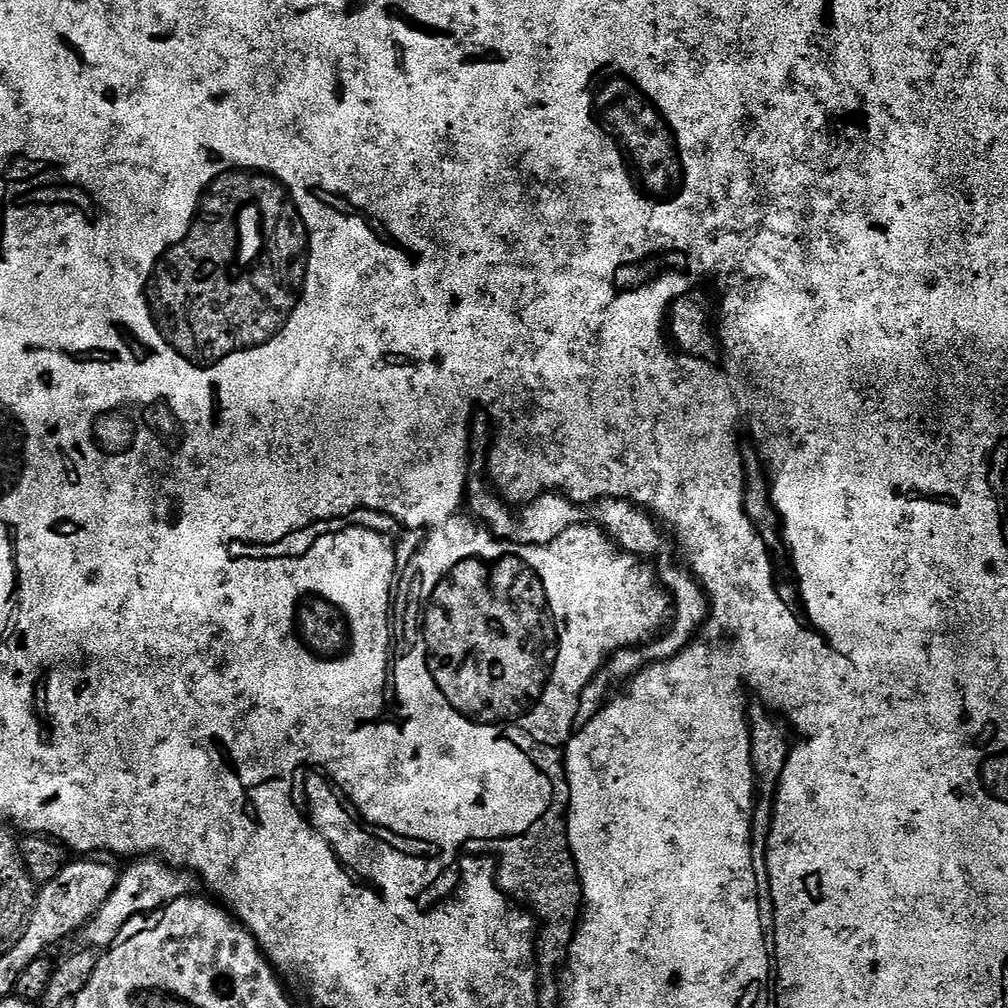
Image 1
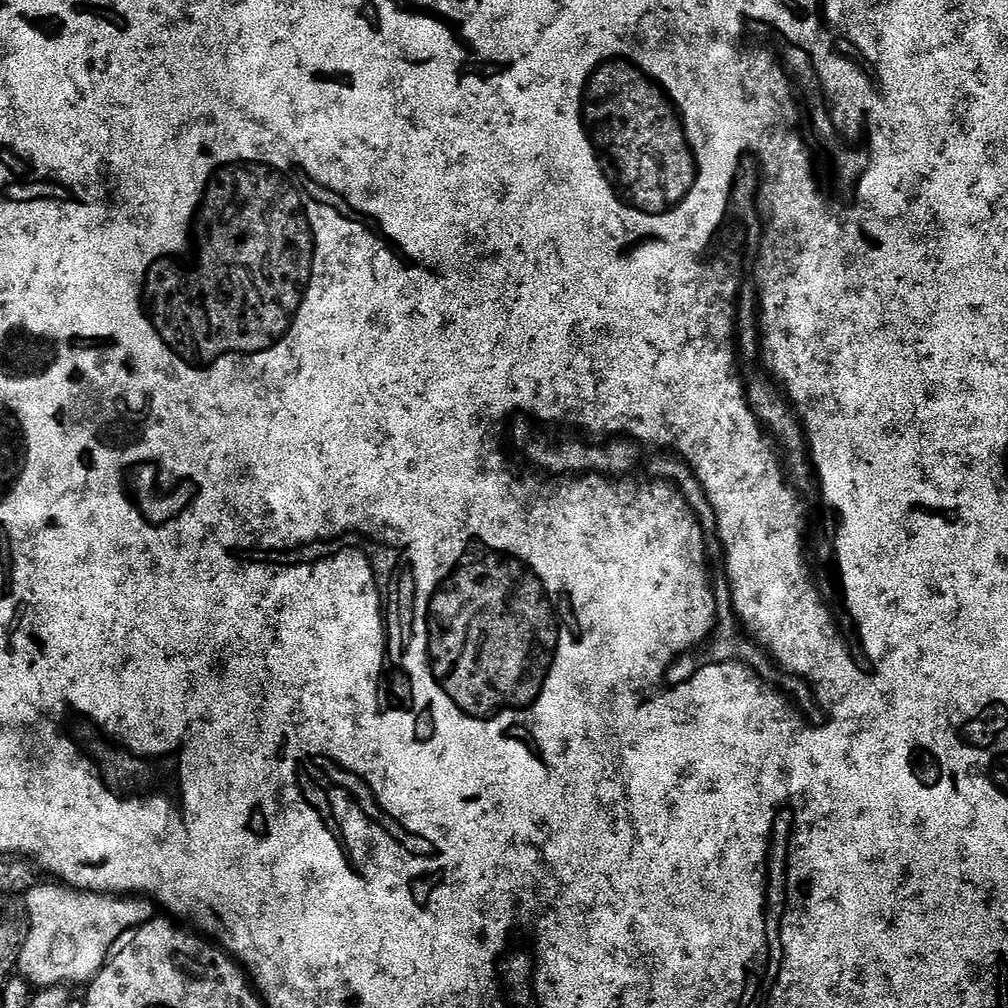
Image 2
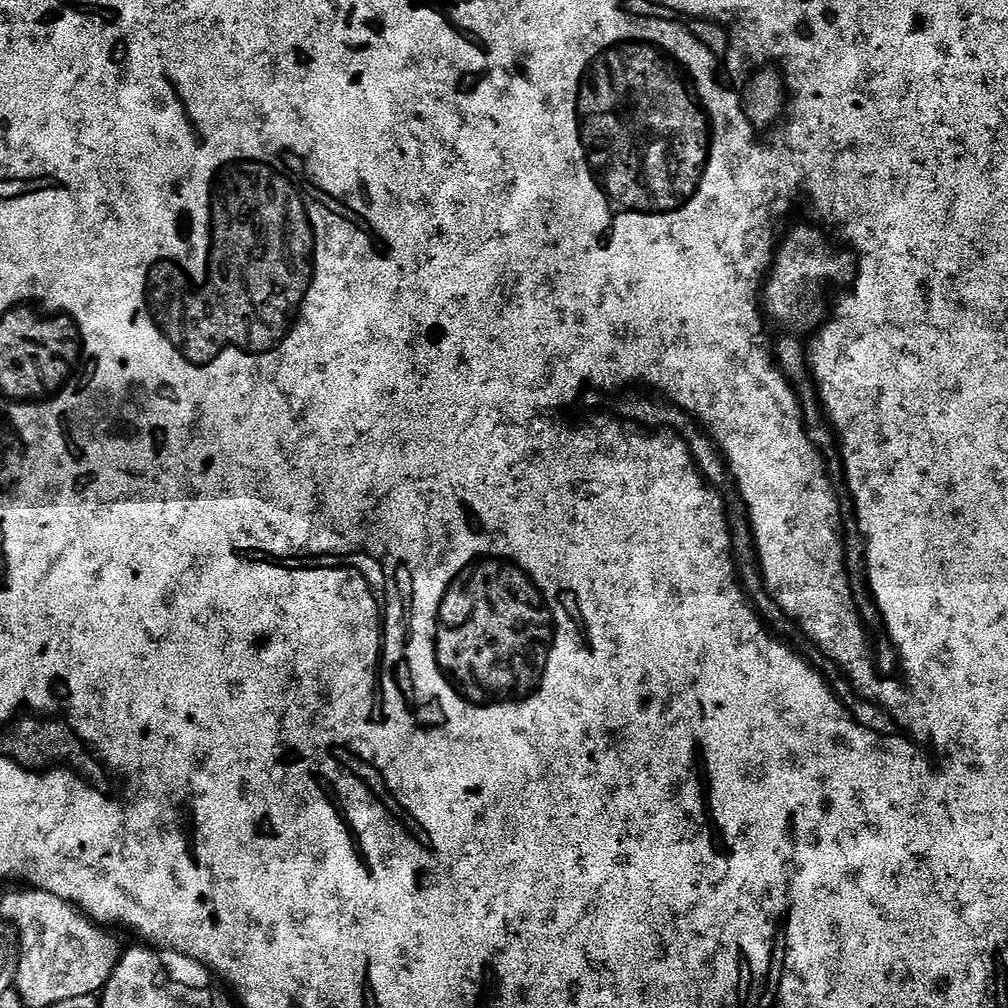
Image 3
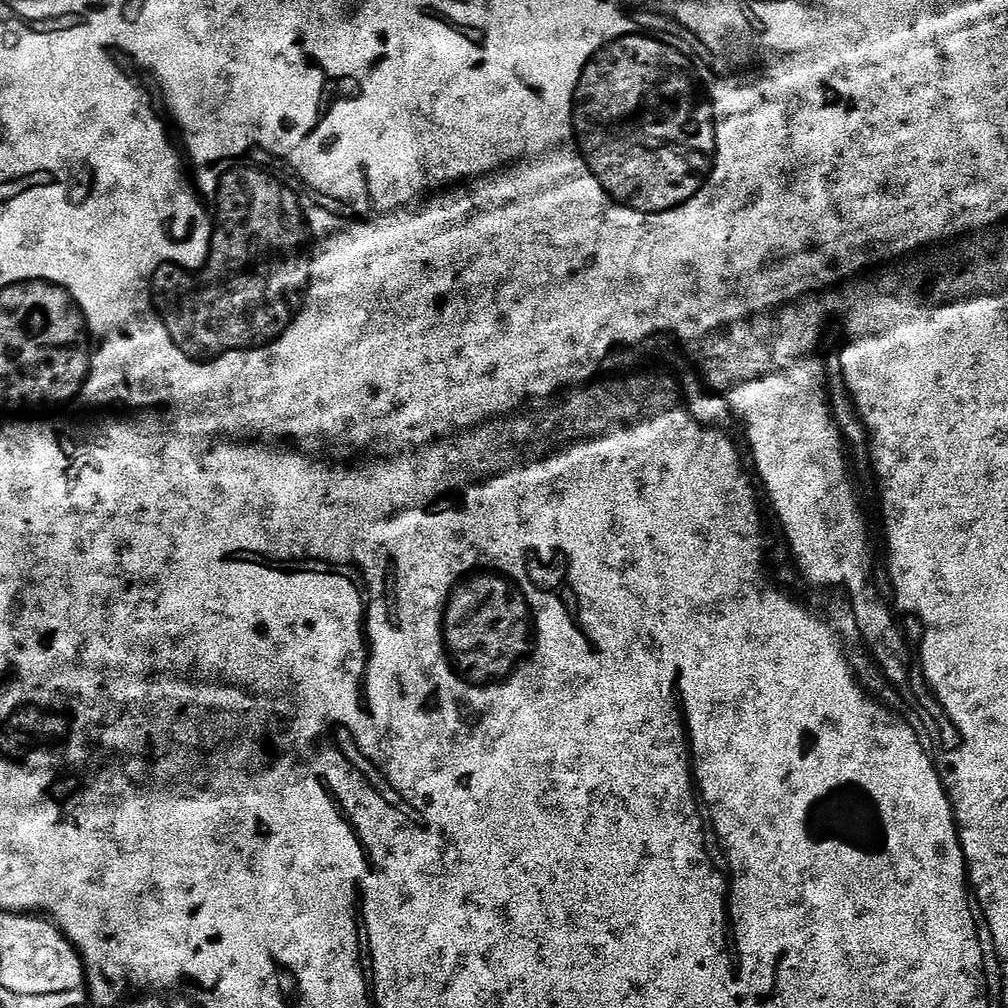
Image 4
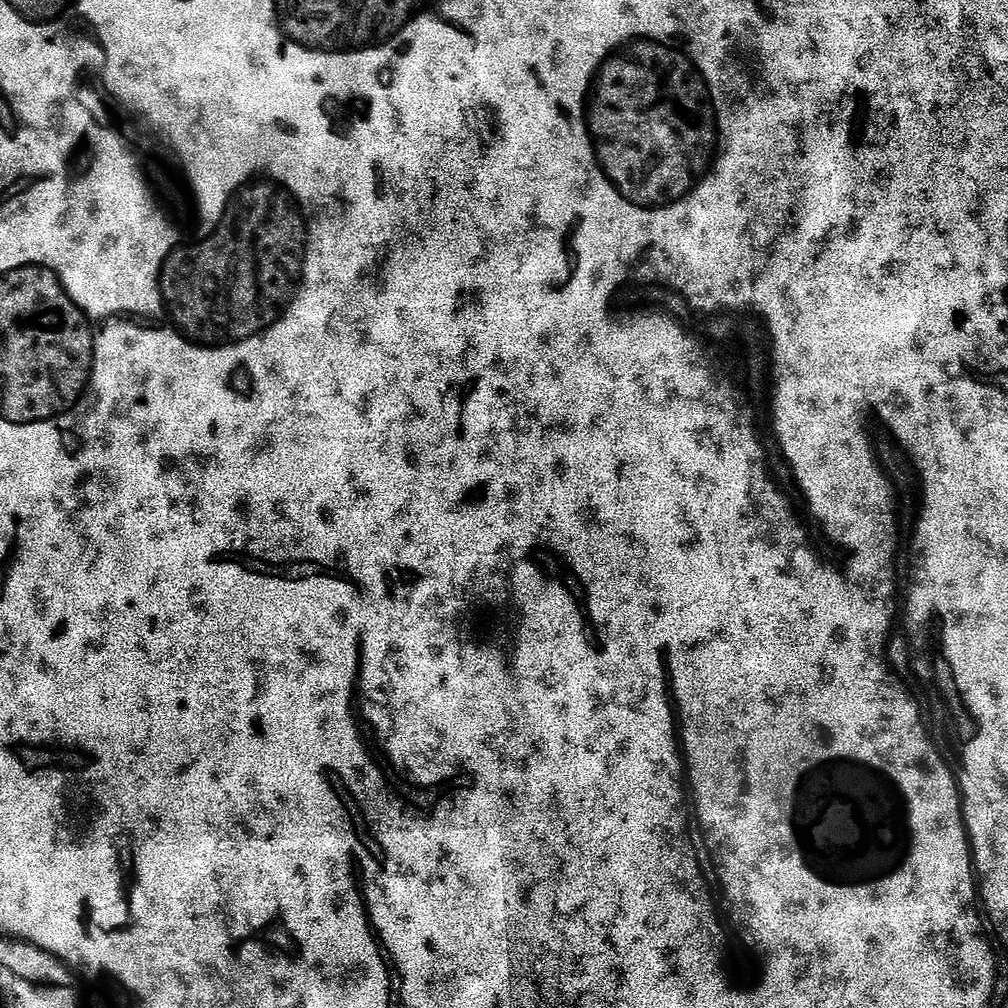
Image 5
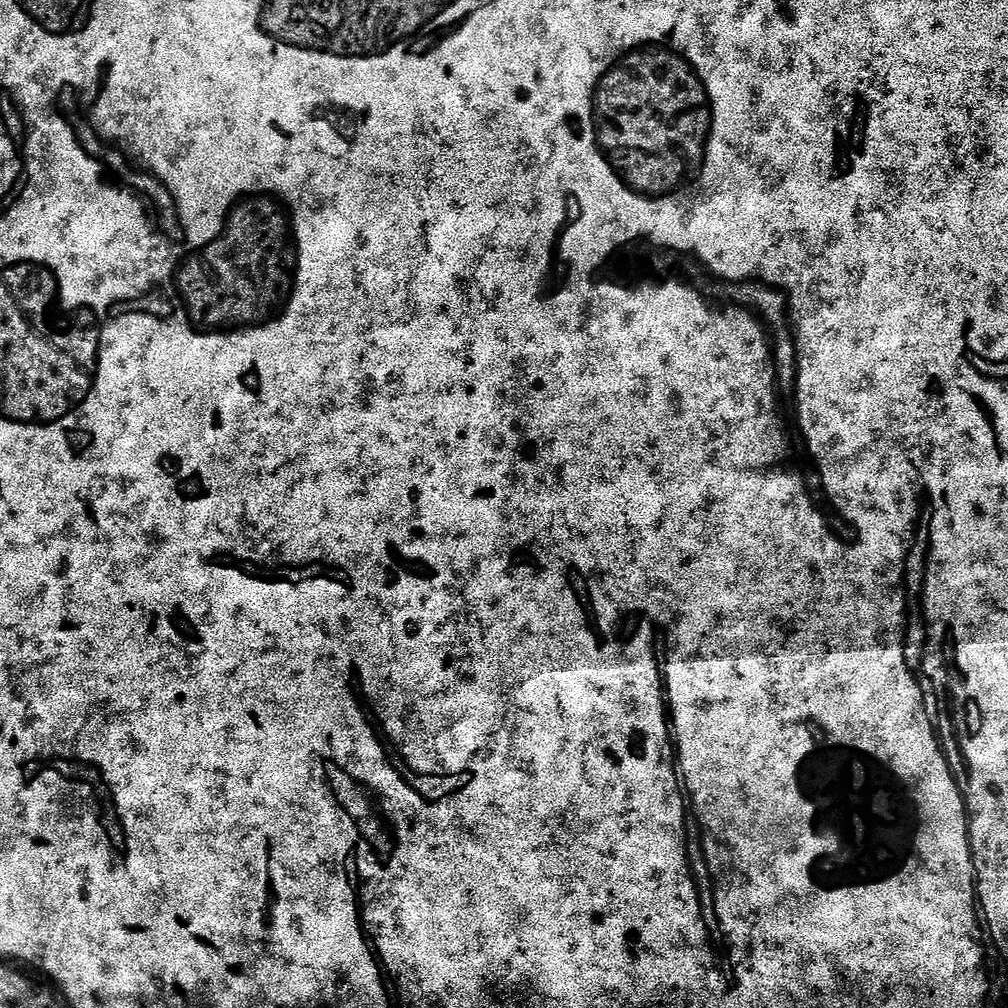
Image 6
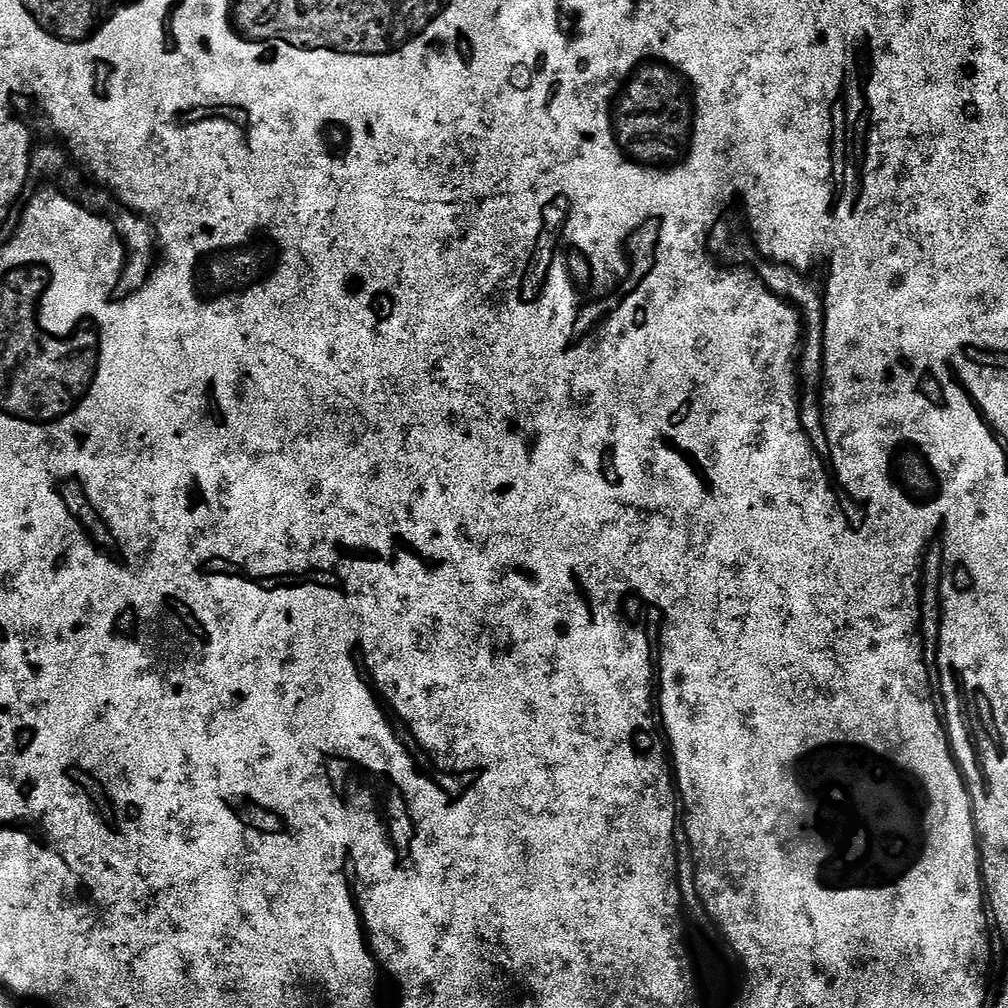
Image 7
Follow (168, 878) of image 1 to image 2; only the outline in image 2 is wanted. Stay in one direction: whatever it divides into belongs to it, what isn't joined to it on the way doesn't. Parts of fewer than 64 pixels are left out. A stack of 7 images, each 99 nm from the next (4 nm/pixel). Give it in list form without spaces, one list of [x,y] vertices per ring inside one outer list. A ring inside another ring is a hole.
[[[44,882],[32,887],[23,897],[23,905],[28,915],[27,942],[24,946],[19,973],[37,989],[49,988],[52,985],[81,986],[91,983],[107,964],[116,942],[121,940],[141,925],[155,919],[155,903],[141,896],[110,896],[107,893],[86,893],[71,889],[67,885],[56,882]]]

